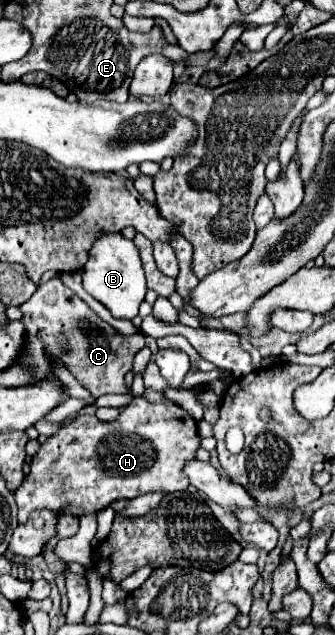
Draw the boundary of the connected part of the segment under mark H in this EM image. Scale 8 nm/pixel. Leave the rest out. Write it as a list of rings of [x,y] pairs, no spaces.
[[[132,398],[128,406],[122,408],[120,416],[112,422],[100,422],[94,414],[82,414],[72,424],[60,428],[50,436],[36,452],[30,464],[30,474],[24,478],[16,490],[18,504],[18,522],[28,522],[30,514],[36,510],[52,510],[56,516],[86,516],[98,514],[106,506],[122,498],[136,498],[148,492],[180,492],[188,488],[188,478],[182,474],[182,464],[194,458],[196,448],[200,446],[196,434],[196,420],[180,406],[170,400],[152,404],[144,398]]]

